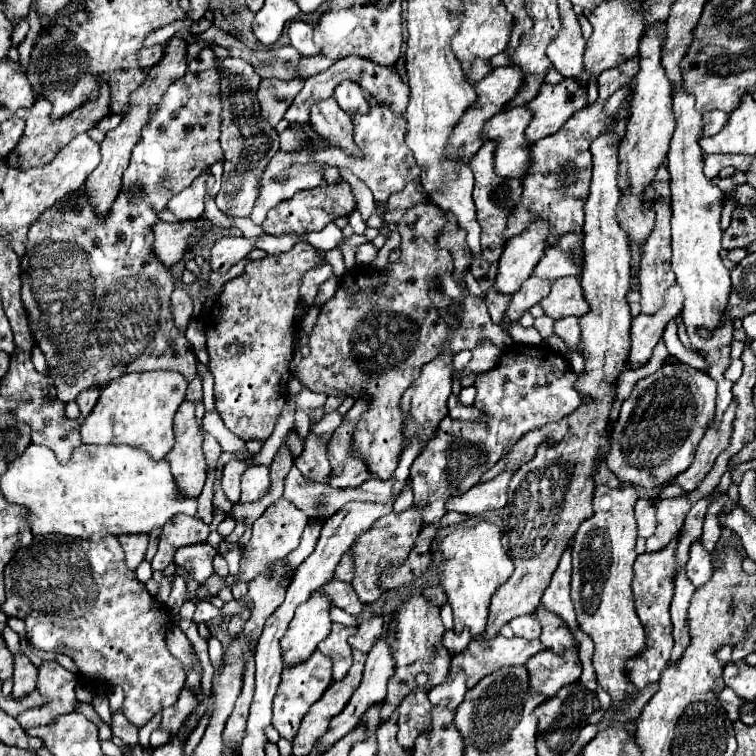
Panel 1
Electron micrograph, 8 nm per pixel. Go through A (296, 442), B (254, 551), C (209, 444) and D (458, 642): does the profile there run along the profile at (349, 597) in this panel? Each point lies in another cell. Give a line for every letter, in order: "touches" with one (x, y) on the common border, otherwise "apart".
A: apart
B: apart
C: apart
D: apart

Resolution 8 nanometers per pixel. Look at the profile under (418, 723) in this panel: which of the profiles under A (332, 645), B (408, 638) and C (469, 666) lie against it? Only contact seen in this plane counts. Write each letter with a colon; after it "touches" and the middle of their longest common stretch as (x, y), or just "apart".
A: apart
B: touches (415, 687)
C: apart

